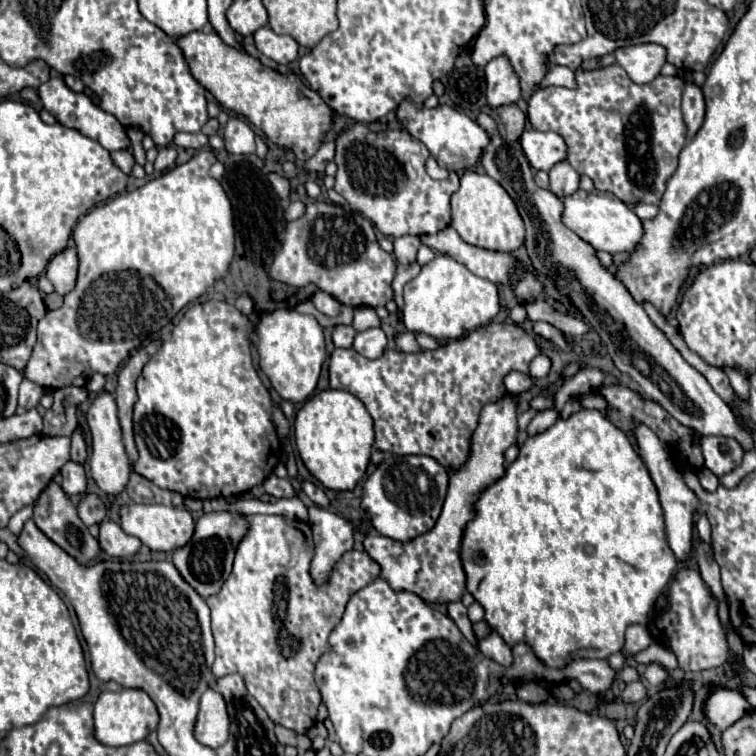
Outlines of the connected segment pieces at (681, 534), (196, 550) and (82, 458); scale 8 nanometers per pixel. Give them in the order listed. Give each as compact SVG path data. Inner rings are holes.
M634 424L632 436L636 440L636 448L638 454L642 456L642 460L648 466L648 472L658 488L660 494L660 504L664 510L664 520L666 520L666 536L668 536L668 544L672 548L672 552L676 554L678 560L686 560L688 552L692 548L692 526L694 526L694 514L698 510L698 498L696 494L686 486L686 482L682 480L682 474L676 472L674 464L672 464L672 456L670 450L666 448L664 442L660 442L660 438L644 424Z
M212 512L202 514L196 520L196 528L192 534L192 542L188 546L182 546L180 550L172 552L172 564L180 572L180 576L202 596L208 598L212 594L218 594L224 580L232 572L232 560L236 554L236 546L248 532L248 522L242 514L230 514L230 512Z
M78 428L74 434L72 434L72 454L70 454L70 460L72 462L78 462L78 464L84 464L86 462L86 442L84 442L84 436L82 436L82 430Z

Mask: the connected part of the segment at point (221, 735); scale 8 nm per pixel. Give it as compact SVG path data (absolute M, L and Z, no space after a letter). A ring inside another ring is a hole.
M208 688L200 700L200 712L194 728L196 740L216 750L228 740L228 726L230 718L222 694L216 694L216 690Z

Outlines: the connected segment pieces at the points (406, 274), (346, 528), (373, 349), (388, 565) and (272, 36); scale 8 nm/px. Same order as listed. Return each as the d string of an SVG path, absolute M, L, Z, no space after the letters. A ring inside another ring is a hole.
M410 262L408 266L396 266L396 276L394 276L394 282L392 282L392 288L394 288L394 300L398 304L398 310L402 310L404 306L404 298L402 298L402 286L412 280L416 274L420 272L420 264L418 262Z
M318 506L310 508L310 526L316 544L316 554L310 564L310 574L316 584L324 584L330 578L336 562L344 552L352 550L354 526L338 514L326 512Z
M382 328L362 330L356 334L352 348L366 358L380 358L380 354L386 350L386 336Z
M506 392L500 400L488 402L480 414L480 424L472 436L470 458L462 464L460 470L450 470L450 486L448 496L442 506L442 514L436 520L434 528L426 534L420 534L412 540L398 542L386 536L368 536L364 540L366 552L382 566L382 578L394 590L408 590L418 594L422 600L430 604L448 604L458 602L466 590L466 576L460 562L460 542L466 522L474 518L472 504L478 494L496 482L504 474L504 456L502 452L516 444L516 412L518 412L518 394Z
M264 26L254 32L256 48L276 64L288 64L298 58L298 44L292 36L276 34L270 26Z

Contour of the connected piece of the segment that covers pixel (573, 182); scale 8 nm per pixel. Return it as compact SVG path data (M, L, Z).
M564 160L564 162L558 162L556 166L552 166L552 170L548 172L550 174L550 190L558 196L558 198L564 198L568 194L574 194L578 190L578 172Z

